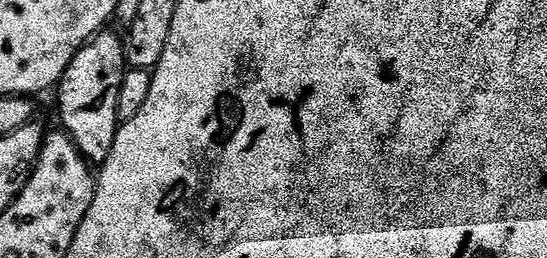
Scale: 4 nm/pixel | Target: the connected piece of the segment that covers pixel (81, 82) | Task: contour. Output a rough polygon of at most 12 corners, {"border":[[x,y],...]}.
{"border":[[99,32],[56,88],[61,125],[101,164],[120,127],[123,37]]}

